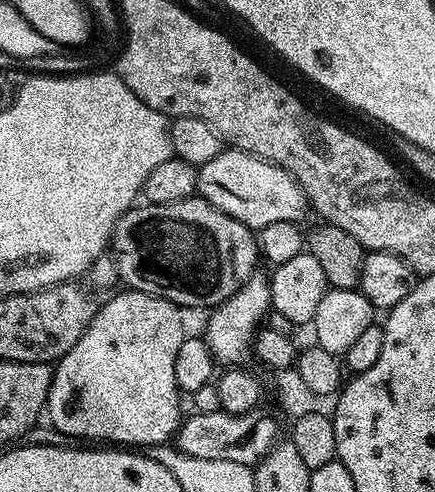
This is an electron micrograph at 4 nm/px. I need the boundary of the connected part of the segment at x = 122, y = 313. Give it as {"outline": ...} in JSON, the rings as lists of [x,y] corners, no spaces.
{"outline":[[[129,288],[119,289],[109,297],[95,312],[84,336],[76,340],[76,348],[58,359],[53,367],[54,379],[45,409],[49,425],[71,440],[99,438],[102,441],[99,443],[117,444],[122,448],[167,445],[178,433],[184,419],[176,380],[176,352],[180,352],[180,344],[188,336],[182,323],[183,311],[176,303],[160,296]]]}

